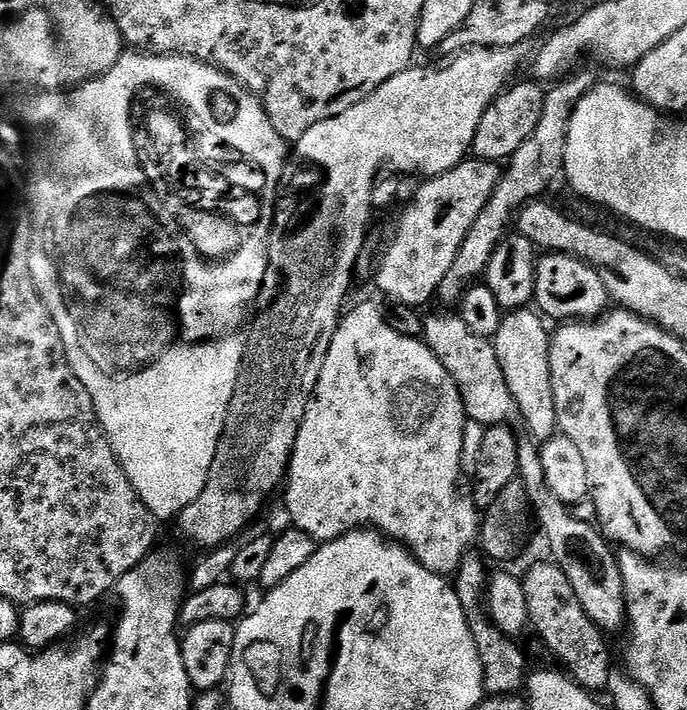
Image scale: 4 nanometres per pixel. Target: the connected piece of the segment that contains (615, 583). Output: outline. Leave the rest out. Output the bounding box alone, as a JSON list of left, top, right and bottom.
[518,438,626,634]

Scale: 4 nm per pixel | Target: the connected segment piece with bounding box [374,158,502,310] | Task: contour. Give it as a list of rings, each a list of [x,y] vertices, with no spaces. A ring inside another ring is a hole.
[[[466,158],[454,170],[450,170],[441,176],[434,176],[423,181],[424,184],[416,192],[416,197],[408,204],[408,209],[400,216],[396,224],[396,233],[384,252],[384,257],[379,257],[374,268],[374,281],[397,305],[404,305],[412,309],[423,309],[423,304],[431,296],[435,297],[442,286],[442,278],[450,274],[450,266],[454,266],[454,258],[458,258],[458,250],[478,214],[490,202],[490,198],[496,189],[502,175],[502,168],[499,163],[490,160],[477,160]]]

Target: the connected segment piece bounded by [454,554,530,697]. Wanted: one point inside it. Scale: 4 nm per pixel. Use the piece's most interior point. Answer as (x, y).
(503, 666)

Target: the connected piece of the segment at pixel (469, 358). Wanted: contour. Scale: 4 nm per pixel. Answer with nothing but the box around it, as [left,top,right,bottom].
[422,314,518,426]

